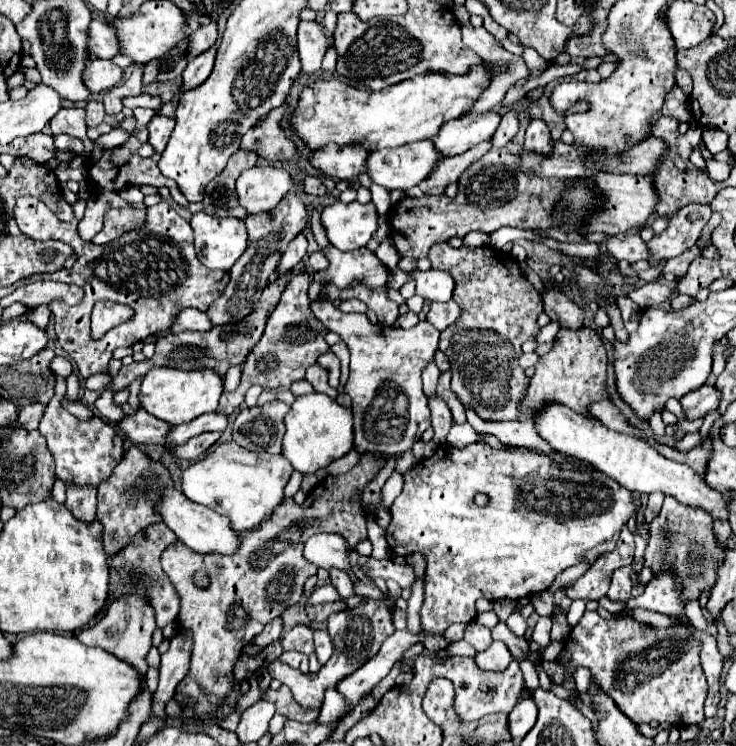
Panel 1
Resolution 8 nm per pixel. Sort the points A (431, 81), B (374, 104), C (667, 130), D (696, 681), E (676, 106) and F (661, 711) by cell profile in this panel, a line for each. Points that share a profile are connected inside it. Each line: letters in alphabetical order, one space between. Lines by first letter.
A B
C
D F
E

